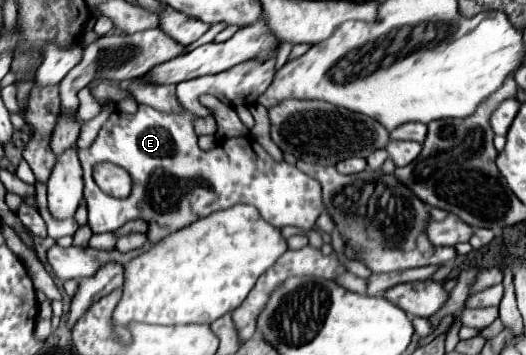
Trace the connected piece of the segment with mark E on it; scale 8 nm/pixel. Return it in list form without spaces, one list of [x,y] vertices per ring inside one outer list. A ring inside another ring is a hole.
[[[273,59],[265,63],[247,61],[217,75],[181,81],[177,85],[181,105],[179,113],[163,113],[149,105],[139,105],[135,115],[115,111],[101,127],[93,147],[79,151],[79,161],[83,165],[83,197],[89,207],[91,231],[109,233],[123,227],[123,223],[143,219],[163,231],[163,237],[147,237],[147,241],[155,245],[169,233],[179,231],[213,211],[229,209],[239,203],[257,207],[261,217],[273,227],[293,225],[309,231],[325,211],[319,181],[299,171],[297,165],[275,161],[251,137],[235,137],[203,151],[193,129],[195,119],[211,115],[211,109],[199,103],[201,93],[213,93],[227,105],[255,101],[271,85],[273,75]],[[99,161],[115,163],[131,175],[133,189],[129,197],[119,199],[102,192],[91,177],[93,165]]]

